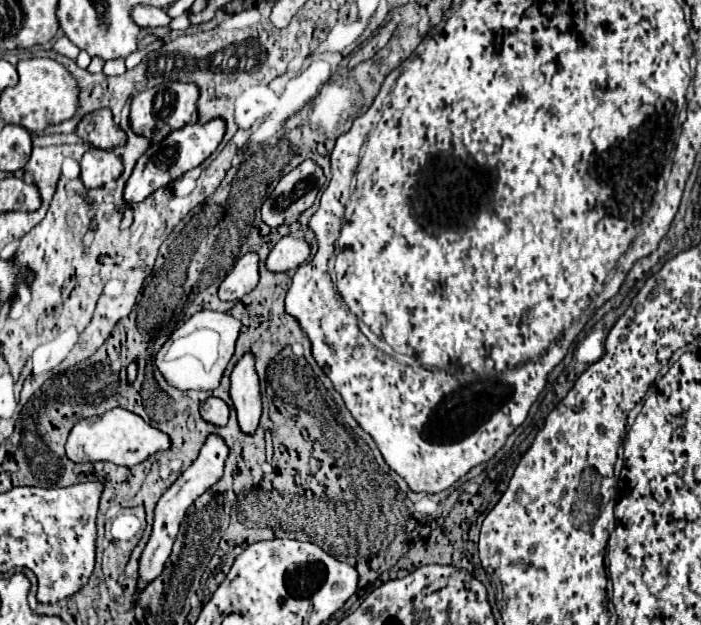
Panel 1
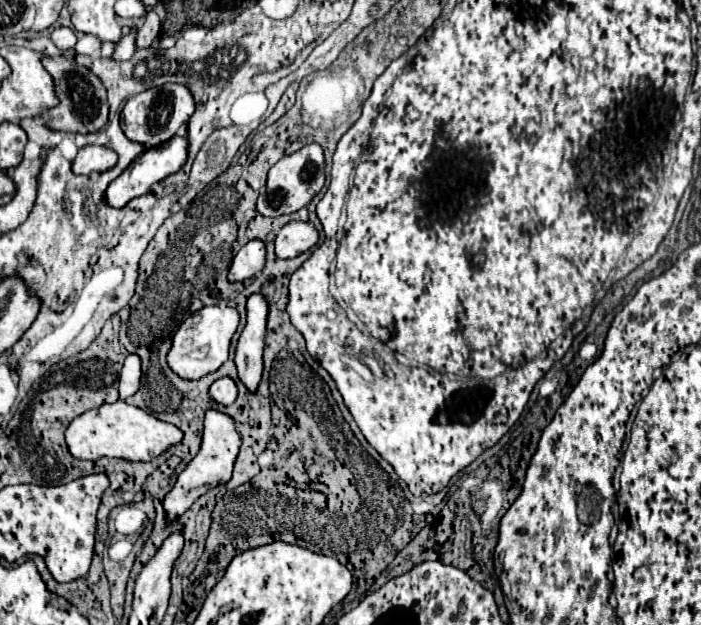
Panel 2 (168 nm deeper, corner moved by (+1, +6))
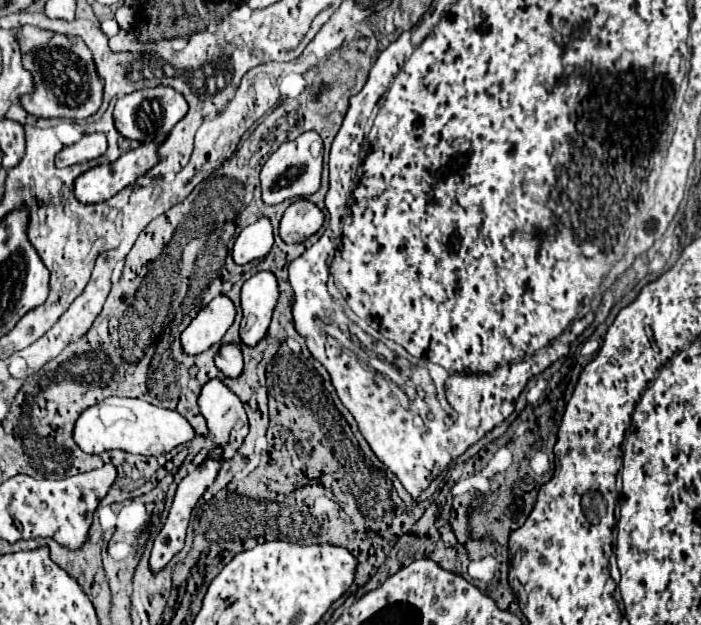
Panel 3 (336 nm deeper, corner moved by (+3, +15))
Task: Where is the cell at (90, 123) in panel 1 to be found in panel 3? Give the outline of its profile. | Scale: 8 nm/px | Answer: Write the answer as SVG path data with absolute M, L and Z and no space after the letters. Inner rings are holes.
M22 25L16 31L22 51L22 65L32 73L34 91L20 97L20 105L36 117L86 119L102 105L102 79L96 73L90 49L80 37L60 35L34 25Z

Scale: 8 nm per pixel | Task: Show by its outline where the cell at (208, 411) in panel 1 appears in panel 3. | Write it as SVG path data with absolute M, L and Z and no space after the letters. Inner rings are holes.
M224 343L220 347L220 351L216 353L214 361L216 361L216 367L220 369L220 373L226 377L238 377L238 373L242 373L242 365L244 365L242 349L234 343Z

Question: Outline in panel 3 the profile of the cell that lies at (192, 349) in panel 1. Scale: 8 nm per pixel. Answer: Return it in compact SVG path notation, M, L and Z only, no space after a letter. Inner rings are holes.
M226 295L212 299L182 333L182 347L186 349L186 353L198 355L218 343L234 323L234 315L234 303Z

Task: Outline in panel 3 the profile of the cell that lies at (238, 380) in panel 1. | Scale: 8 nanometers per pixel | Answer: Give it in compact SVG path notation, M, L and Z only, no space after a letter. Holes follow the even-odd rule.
M258 271L242 285L242 323L240 337L246 345L254 347L270 325L270 315L278 301L278 281L270 271Z

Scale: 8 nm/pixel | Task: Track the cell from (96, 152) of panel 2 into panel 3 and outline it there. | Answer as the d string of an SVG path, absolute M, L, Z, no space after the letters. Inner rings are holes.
M104 133L84 135L80 141L76 141L74 145L64 147L56 155L56 165L58 167L68 167L68 165L74 165L74 163L96 159L106 151L106 147L108 145L106 145L106 135Z

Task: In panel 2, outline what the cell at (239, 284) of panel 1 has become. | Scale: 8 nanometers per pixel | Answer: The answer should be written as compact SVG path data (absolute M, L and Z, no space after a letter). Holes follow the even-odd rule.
M250 240L232 260L228 282L244 282L248 278L254 278L266 262L266 248L260 240Z

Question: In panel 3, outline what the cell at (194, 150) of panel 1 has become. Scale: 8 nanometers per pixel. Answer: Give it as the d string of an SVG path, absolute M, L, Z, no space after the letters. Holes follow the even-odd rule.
M158 143L140 145L138 149L132 149L132 151L124 153L124 155L122 155L120 159L116 159L114 163L96 165L96 167L84 171L82 175L78 175L78 177L74 179L74 193L76 193L76 199L78 199L80 203L88 203L88 205L108 201L110 197L114 197L114 195L116 195L118 191L122 191L124 187L134 185L136 179L138 179L140 175L144 175L148 169L152 169L156 163L158 163Z

